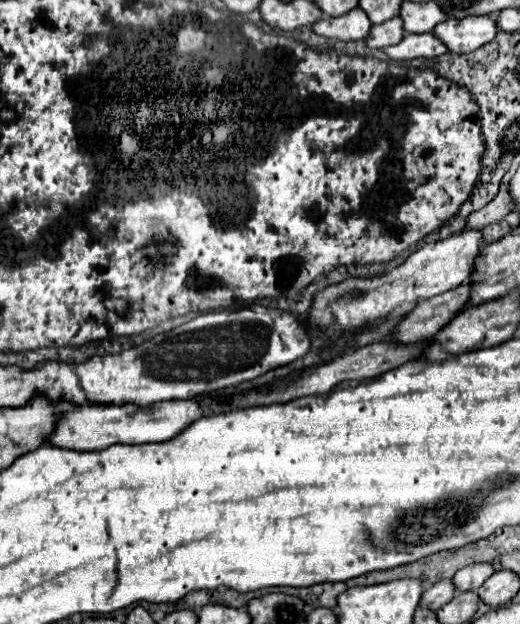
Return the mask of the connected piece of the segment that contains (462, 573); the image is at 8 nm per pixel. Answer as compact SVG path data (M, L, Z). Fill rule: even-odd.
M476 563L476 565L468 565L464 569L460 569L454 577L452 583L456 587L456 591L476 591L490 575L494 573L494 569L488 563Z

